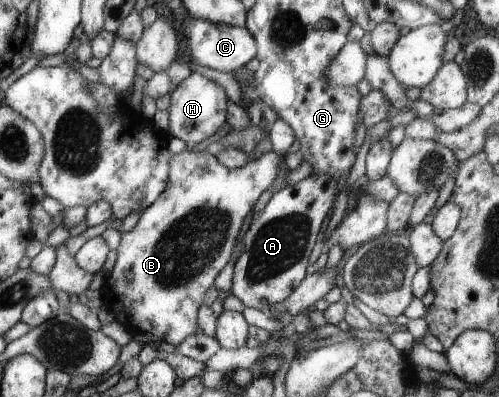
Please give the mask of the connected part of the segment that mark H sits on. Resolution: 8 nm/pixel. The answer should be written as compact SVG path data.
M192 72L172 92L169 112L170 127L166 132L168 137L183 140L188 148L210 138L225 123L229 100L226 90L218 82L208 80L200 72Z

